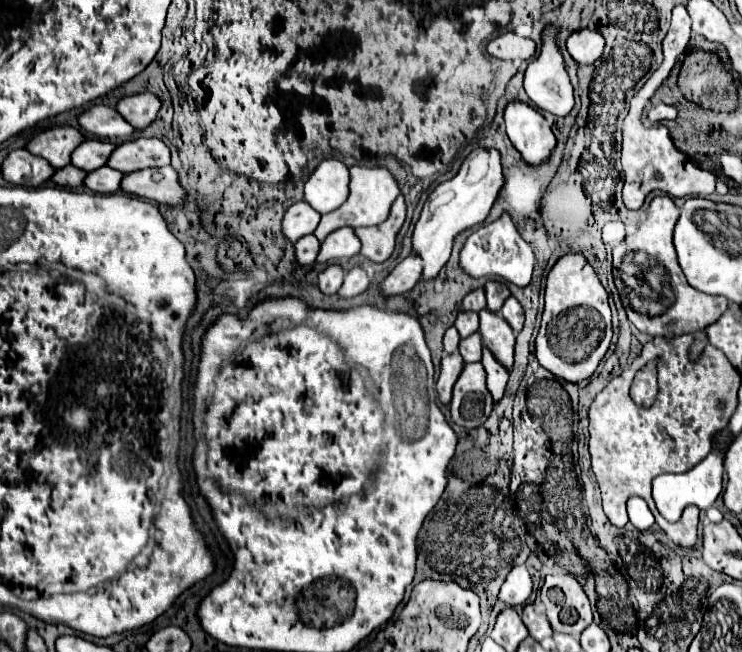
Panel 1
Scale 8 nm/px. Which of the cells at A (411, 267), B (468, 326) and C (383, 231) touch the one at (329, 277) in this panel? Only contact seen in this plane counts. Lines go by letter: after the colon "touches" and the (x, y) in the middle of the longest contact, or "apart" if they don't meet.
A: apart
B: apart
C: apart

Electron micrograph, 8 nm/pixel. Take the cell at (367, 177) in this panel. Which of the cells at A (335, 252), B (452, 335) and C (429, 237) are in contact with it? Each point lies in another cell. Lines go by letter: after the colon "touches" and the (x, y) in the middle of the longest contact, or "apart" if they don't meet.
A: touches (336, 229)
B: apart
C: apart

